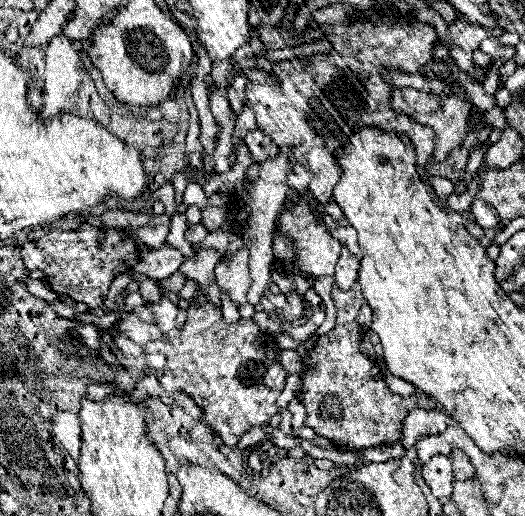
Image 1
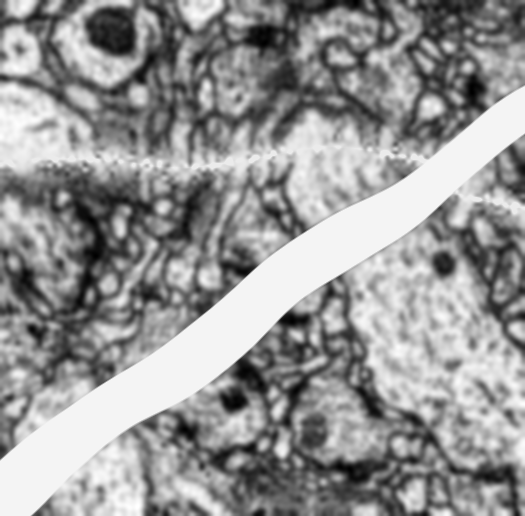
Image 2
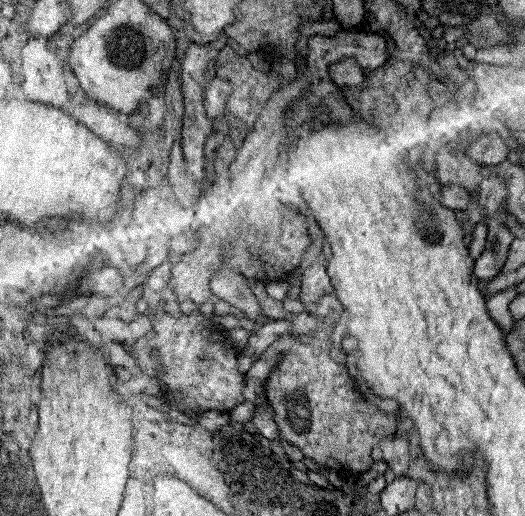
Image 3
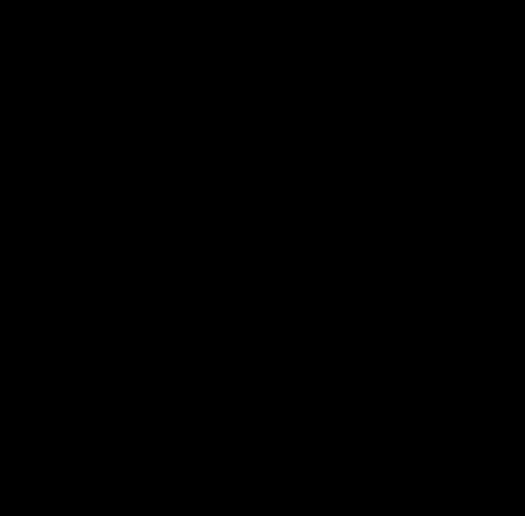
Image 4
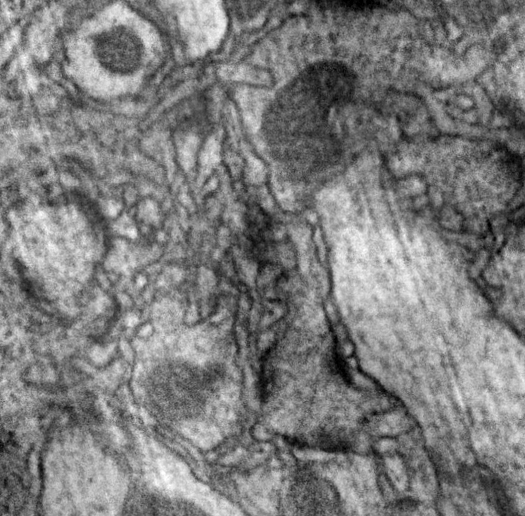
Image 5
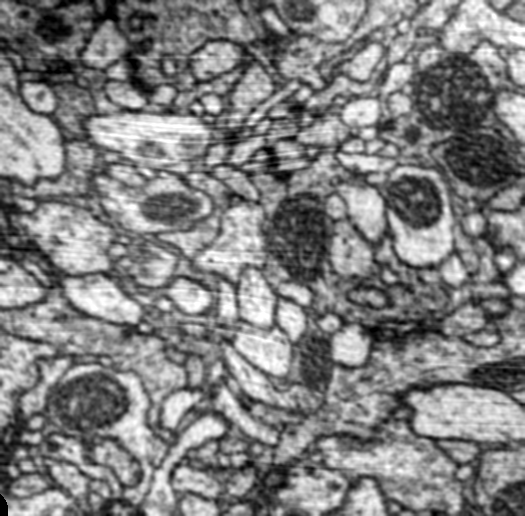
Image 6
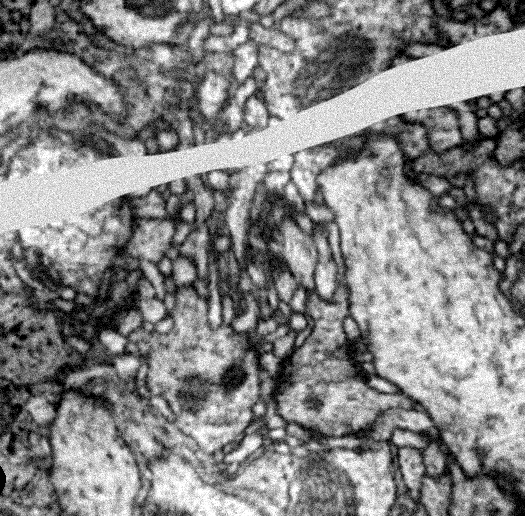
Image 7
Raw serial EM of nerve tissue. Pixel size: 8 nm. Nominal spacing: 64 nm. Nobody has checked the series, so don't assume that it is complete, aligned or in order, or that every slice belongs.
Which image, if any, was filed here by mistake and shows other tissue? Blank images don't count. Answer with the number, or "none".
6

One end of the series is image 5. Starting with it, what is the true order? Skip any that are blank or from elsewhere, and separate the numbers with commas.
5, 7, 1, 2, 3

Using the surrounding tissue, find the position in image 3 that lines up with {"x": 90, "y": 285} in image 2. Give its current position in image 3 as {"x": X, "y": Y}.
{"x": 87, "y": 276}

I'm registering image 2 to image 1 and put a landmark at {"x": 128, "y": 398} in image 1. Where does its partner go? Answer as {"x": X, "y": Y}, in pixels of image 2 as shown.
{"x": 82, "y": 388}

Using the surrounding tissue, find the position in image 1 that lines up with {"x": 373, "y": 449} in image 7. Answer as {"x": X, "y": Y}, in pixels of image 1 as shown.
{"x": 394, "y": 458}

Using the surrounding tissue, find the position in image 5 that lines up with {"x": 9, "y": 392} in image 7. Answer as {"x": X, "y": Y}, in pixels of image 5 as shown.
{"x": 0, "y": 418}

